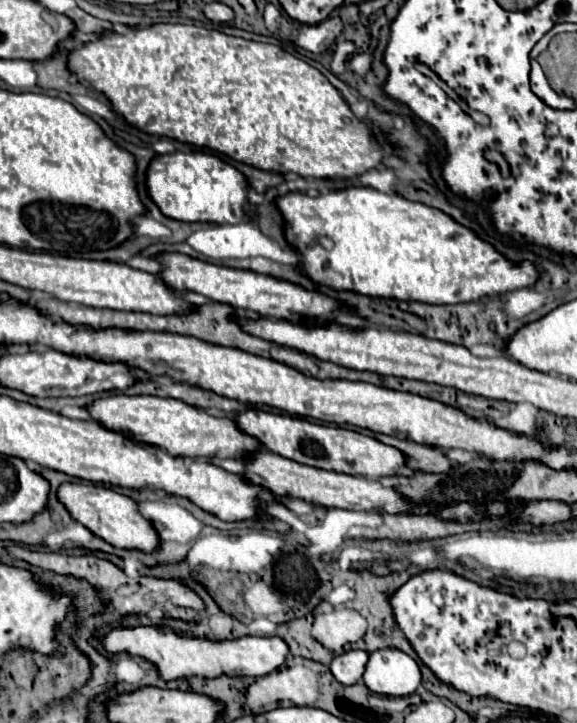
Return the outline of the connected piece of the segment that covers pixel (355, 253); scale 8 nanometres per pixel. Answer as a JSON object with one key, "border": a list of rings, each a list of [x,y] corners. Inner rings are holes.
{"border":[[[347,188],[317,198],[303,192],[289,192],[277,198],[277,206],[287,220],[287,240],[299,250],[303,262],[307,262],[307,266],[299,268],[311,274],[315,282],[335,290],[359,290],[359,294],[383,298],[419,298],[419,302],[435,304],[461,304],[503,296],[519,288],[529,288],[539,280],[539,270],[533,262],[511,262],[445,212],[405,200],[403,196],[389,196],[373,188]]]}

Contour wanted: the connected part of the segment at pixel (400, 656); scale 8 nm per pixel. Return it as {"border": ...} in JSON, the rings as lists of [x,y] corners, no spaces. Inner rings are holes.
{"border":[[[383,648],[369,654],[363,682],[371,692],[383,696],[409,696],[421,684],[421,672],[409,654],[397,648]]]}

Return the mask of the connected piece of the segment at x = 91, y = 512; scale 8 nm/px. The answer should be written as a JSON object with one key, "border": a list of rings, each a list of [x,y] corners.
{"border":[[[65,482],[61,484],[57,492],[59,500],[67,506],[71,516],[87,526],[95,536],[103,538],[105,542],[113,544],[115,548],[125,548],[125,550],[141,550],[141,552],[157,552],[159,550],[159,534],[153,528],[151,520],[147,520],[141,512],[135,500],[129,496],[123,496],[119,492],[113,492],[109,488],[101,486],[85,486],[85,484],[71,484]]]}

